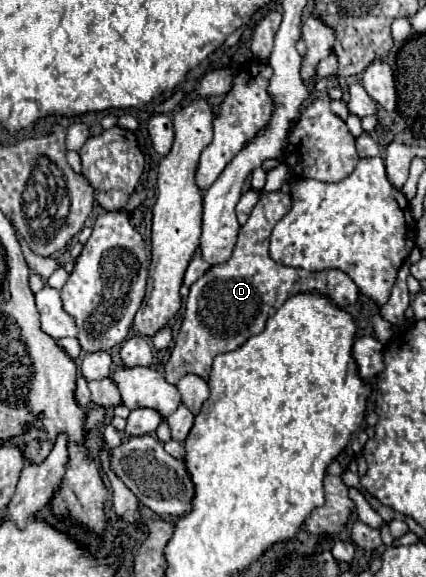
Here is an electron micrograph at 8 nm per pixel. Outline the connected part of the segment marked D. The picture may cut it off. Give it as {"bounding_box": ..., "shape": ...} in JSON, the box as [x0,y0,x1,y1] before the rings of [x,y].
{"bounding_box":[164,189,358,385],"shape":[[[256,189],[256,193],[258,203],[254,205],[248,221],[240,227],[238,241],[234,245],[230,259],[226,263],[210,267],[190,287],[182,327],[164,371],[168,383],[176,385],[188,373],[194,373],[208,381],[214,357],[234,351],[242,343],[246,343],[246,339],[258,335],[264,329],[266,319],[272,315],[272,311],[276,313],[274,307],[282,307],[282,303],[296,293],[316,289],[332,297],[332,301],[340,307],[352,305],[358,299],[358,287],[344,271],[338,269],[306,271],[300,267],[280,265],[270,257],[268,253],[270,231],[290,211],[292,195],[284,191],[268,193],[264,189]]]}

